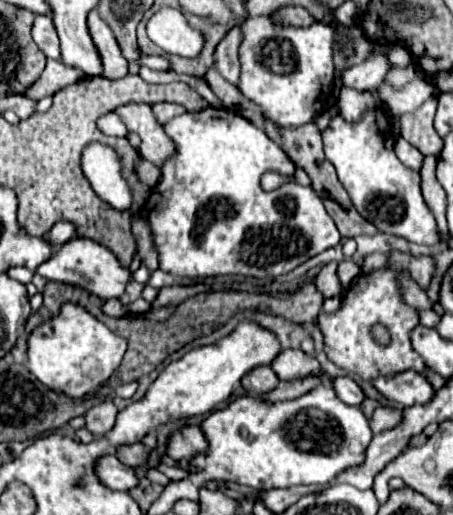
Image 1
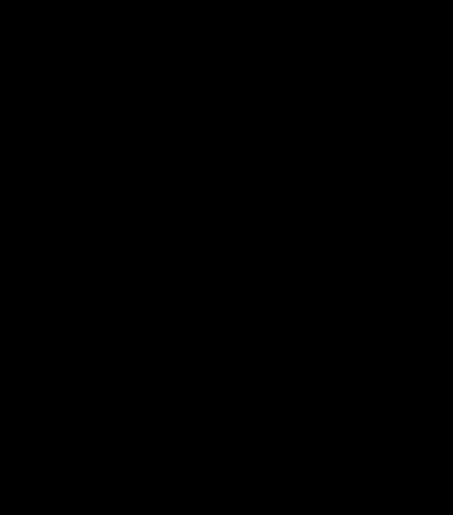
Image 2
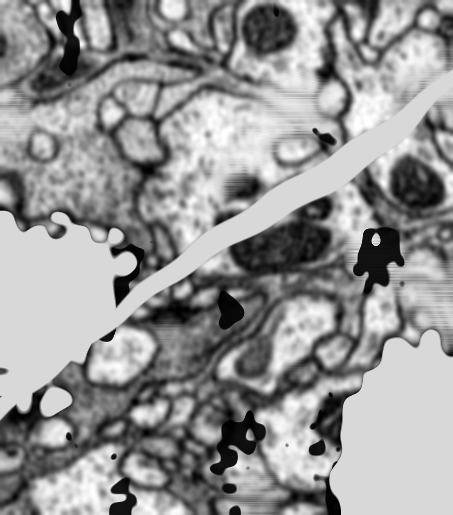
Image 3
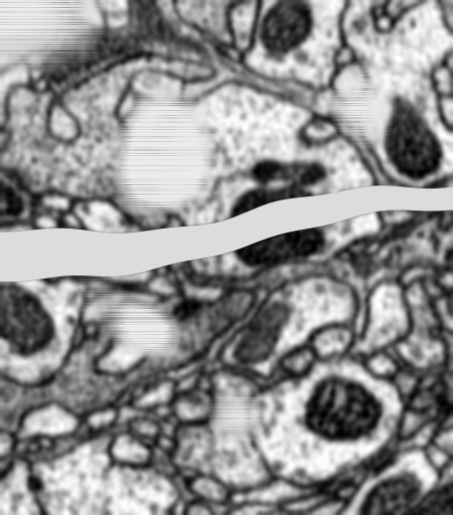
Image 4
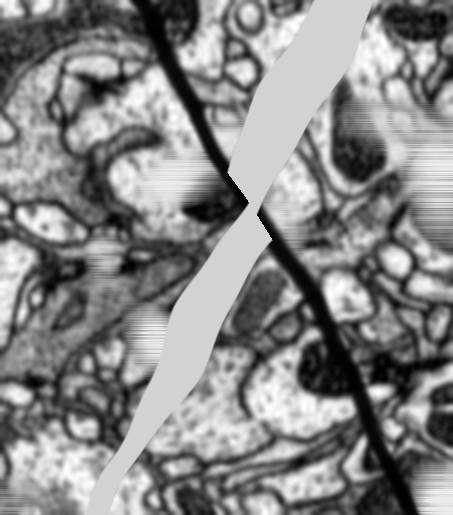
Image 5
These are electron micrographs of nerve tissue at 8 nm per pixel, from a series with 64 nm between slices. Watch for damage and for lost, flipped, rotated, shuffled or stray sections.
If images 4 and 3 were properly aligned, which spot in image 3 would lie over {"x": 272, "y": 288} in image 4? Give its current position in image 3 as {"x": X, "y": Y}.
{"x": 270, "y": 297}

